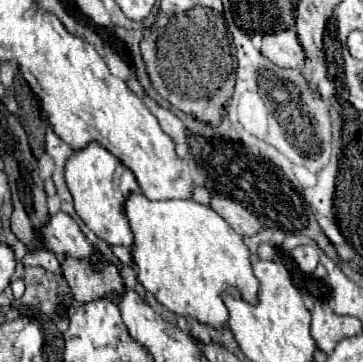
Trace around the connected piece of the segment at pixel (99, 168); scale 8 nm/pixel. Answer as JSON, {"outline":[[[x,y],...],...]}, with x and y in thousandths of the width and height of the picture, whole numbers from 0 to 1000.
{"outline":[[[253,390],[237,412],[209,417],[187,439],[176,483],[182,483],[182,511],[204,544],[209,588],[226,599],[226,610],[292,671],[364,682],[369,644],[358,638],[358,616],[342,588],[342,561],[364,533],[386,528],[369,478],[303,417]]]}

